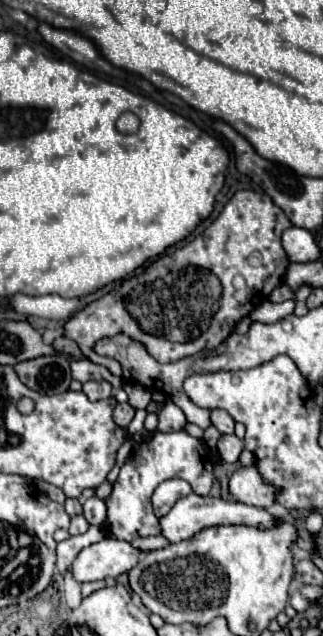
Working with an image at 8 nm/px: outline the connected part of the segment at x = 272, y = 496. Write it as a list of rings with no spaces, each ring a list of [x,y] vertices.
[[[252,464],[252,466],[242,466],[232,474],[230,492],[242,504],[268,508],[268,506],[276,504],[276,496],[280,494],[280,488],[276,488],[274,484],[264,482],[262,474]]]

